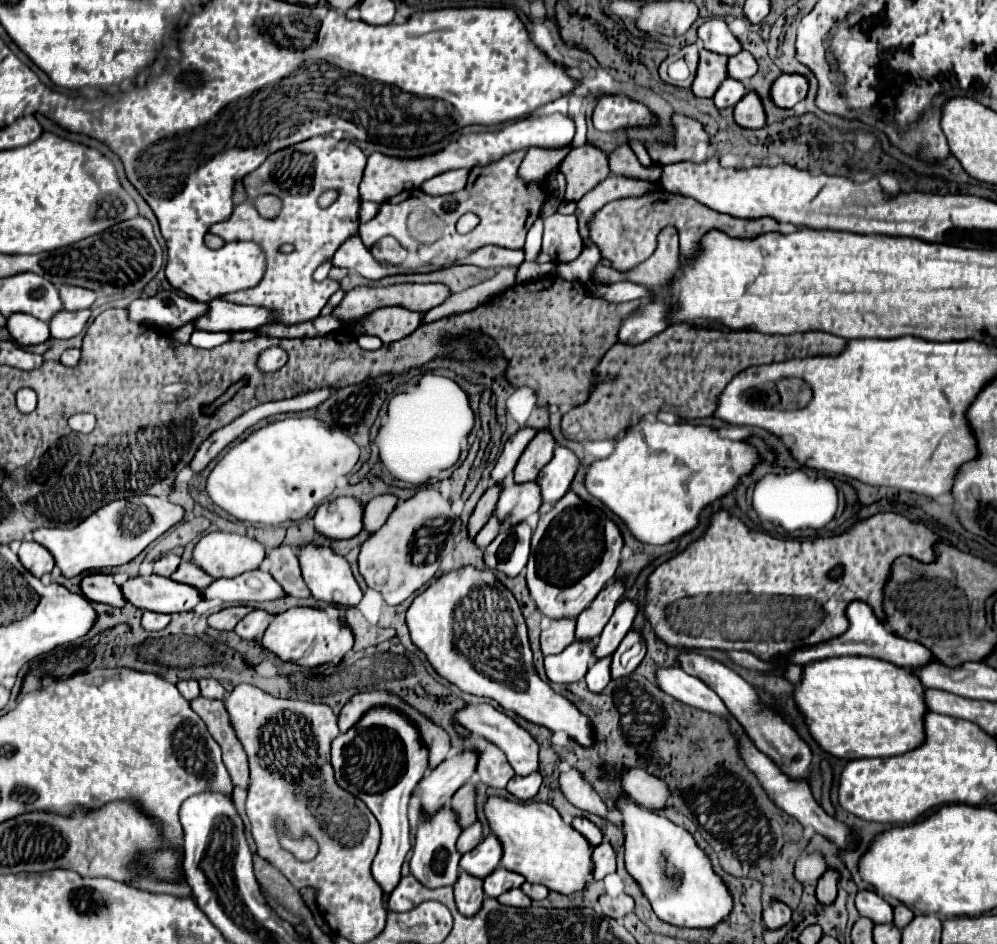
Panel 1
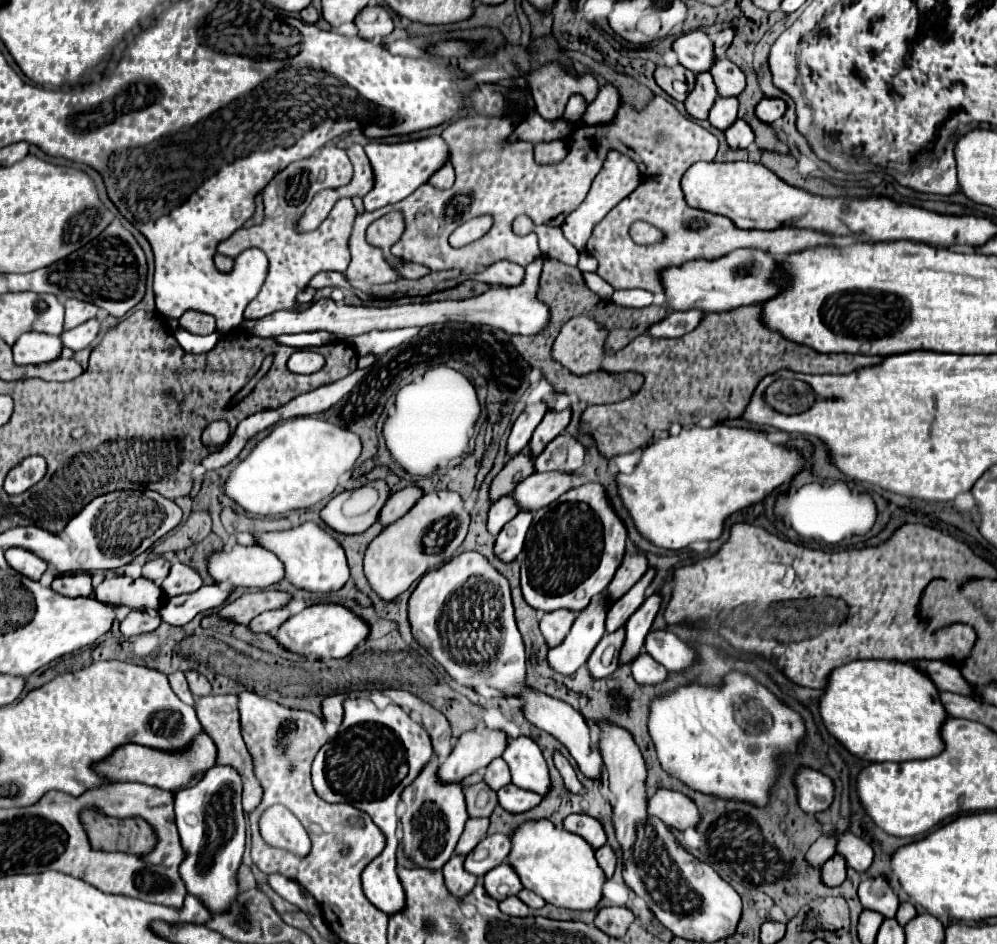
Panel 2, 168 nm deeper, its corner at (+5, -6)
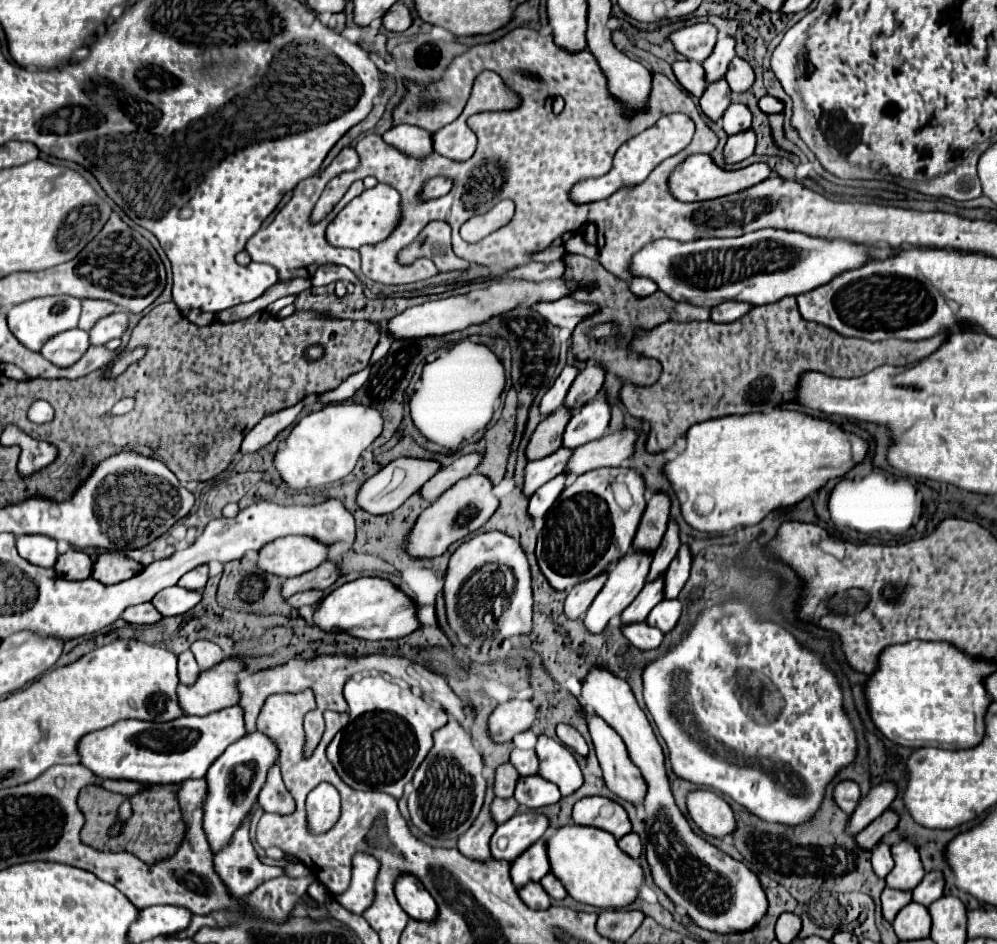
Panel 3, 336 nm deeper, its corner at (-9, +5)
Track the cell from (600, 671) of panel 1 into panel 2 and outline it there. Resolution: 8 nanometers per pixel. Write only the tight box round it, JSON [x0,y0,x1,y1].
[586,626,626,678]

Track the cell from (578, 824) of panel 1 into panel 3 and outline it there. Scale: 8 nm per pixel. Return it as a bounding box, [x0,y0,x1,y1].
[572,797,632,839]

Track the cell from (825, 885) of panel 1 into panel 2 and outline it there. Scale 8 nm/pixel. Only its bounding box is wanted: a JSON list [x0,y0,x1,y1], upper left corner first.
[822,854,846,886]

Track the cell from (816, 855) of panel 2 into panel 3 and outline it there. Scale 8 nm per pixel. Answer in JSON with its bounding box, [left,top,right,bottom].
[844,783,896,835]

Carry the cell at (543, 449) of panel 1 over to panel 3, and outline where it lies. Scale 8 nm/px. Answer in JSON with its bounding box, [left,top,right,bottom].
[564,365,604,411]

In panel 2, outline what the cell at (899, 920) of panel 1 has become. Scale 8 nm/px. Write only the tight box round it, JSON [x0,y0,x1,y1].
[896,902,918,926]

